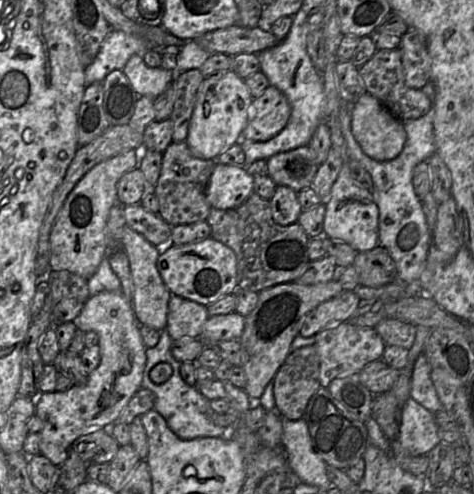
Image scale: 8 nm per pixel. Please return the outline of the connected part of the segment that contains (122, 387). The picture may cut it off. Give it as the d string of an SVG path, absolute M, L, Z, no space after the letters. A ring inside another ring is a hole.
M102 291L90 296L75 320L77 329L94 331L99 336L101 361L84 385L73 385L66 391L40 393L35 400L35 414L42 421L41 454L56 467L69 457L69 449L79 437L107 429L117 422L130 399L142 387L146 365L146 347L140 334L132 302L120 291Z

